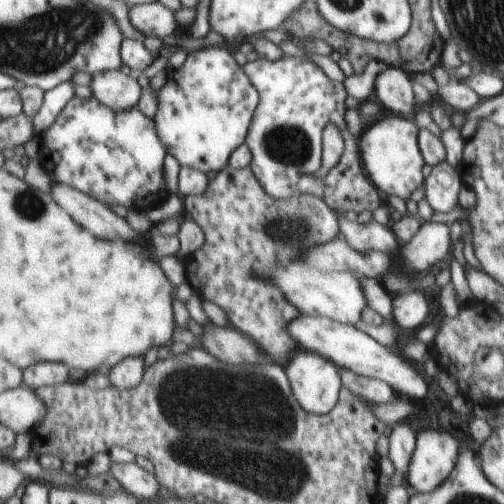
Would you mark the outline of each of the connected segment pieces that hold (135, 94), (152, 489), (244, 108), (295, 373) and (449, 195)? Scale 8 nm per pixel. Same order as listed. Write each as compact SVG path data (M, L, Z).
M104 70L90 75L91 82L87 84L87 87L90 90L91 98L98 100L111 110L122 111L131 108L131 106L136 106L137 102L139 102L140 86L134 75L127 76L118 70Z
M110 460L110 463L109 472L120 484L121 490L127 492L127 494L131 494L131 496L135 496L139 500L156 500L159 484L155 480L153 472L141 469L134 462L113 464Z
M211 48L188 53L180 68L168 71L162 87L156 92L157 108L153 114L155 134L179 166L207 172L221 172L229 165L230 154L242 145L257 111L258 91L227 48Z
M295 350L283 366L283 372L289 379L294 398L308 414L327 414L337 404L338 394L343 387L338 369L334 363L329 362L326 358L300 350Z
M446 161L432 166L431 172L423 182L423 199L431 210L447 214L457 206L457 196L462 182L456 168L447 165Z

